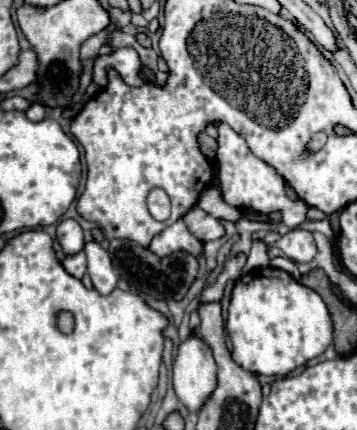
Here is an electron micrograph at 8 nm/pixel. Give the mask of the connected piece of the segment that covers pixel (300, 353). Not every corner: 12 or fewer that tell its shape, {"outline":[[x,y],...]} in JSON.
{"outline":[[277,268],[235,282],[247,372],[285,376],[333,342],[321,296]]}

